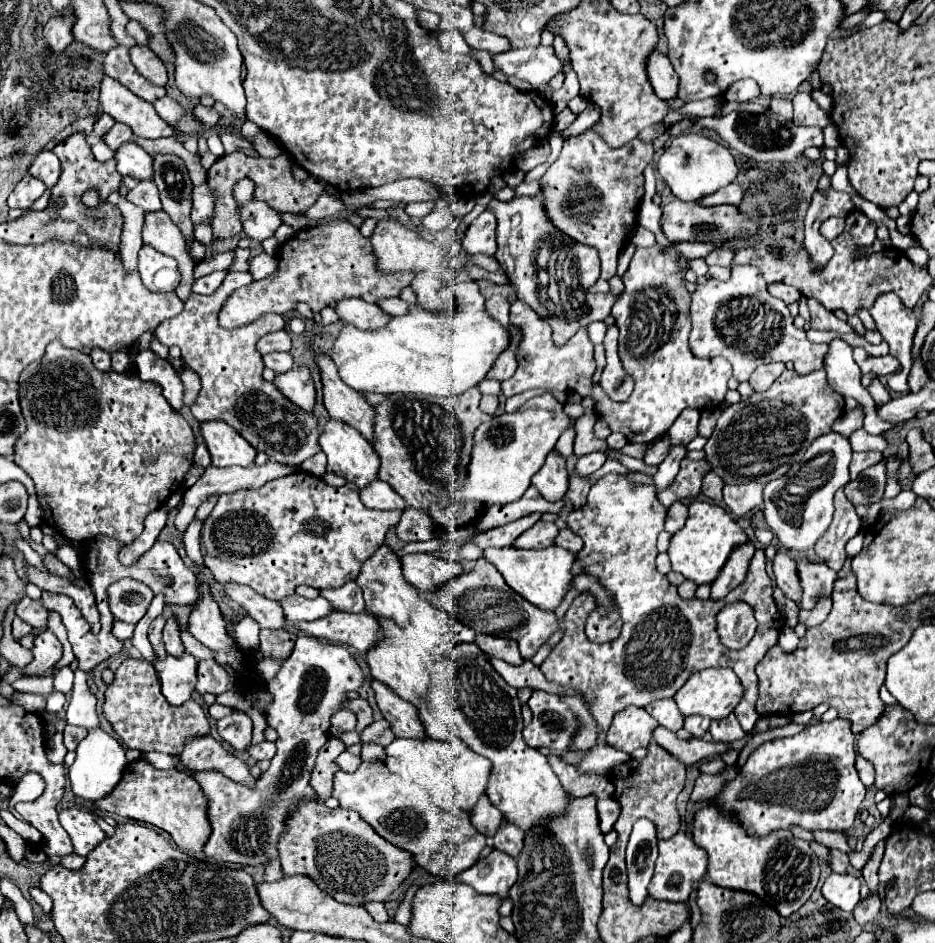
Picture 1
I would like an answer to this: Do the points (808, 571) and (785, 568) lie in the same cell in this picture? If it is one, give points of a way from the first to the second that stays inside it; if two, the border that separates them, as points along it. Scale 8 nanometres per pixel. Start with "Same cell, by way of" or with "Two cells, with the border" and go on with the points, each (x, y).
Two cells, with the border (795, 556), (796, 571), (800, 578), (800, 587), (802, 588), (802, 593), (800, 593), (801, 603), (799, 604)

